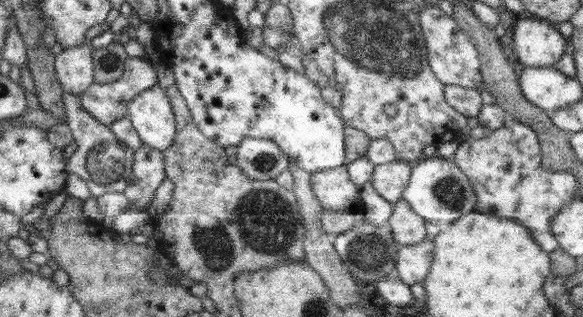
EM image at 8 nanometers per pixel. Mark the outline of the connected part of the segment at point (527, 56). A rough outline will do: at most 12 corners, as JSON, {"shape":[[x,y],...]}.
{"shape":[[516,19],[508,55],[550,68],[567,41],[541,19]]}

